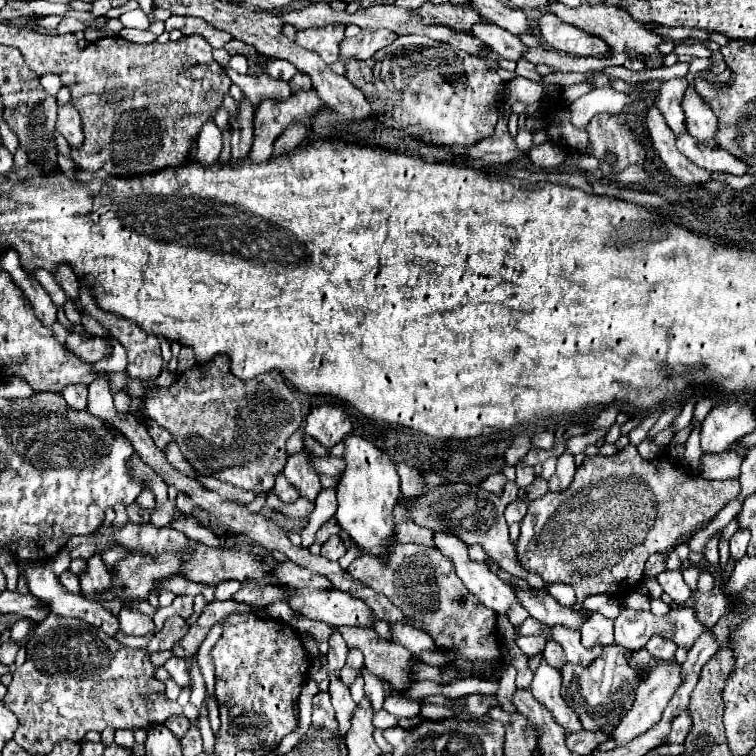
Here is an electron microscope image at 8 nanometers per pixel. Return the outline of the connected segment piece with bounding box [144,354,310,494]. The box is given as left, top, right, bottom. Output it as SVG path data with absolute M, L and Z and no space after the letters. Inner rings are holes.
M220 354L204 364L194 364L180 374L168 388L152 388L146 394L144 410L162 428L166 428L184 458L204 476L230 482L242 490L262 494L272 490L274 476L282 472L286 464L286 440L302 424L302 406L310 404L310 396L296 392L290 382L278 372L264 372L252 380L238 380L230 372L230 360Z

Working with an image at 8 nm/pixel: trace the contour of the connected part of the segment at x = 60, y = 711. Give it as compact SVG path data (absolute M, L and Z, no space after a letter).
M48 614L26 650L26 662L14 670L14 680L2 702L16 714L20 724L14 740L28 754L48 754L60 740L80 742L90 730L142 728L148 732L168 716L182 714L178 702L166 696L164 682L156 678L144 648L124 646L78 618Z

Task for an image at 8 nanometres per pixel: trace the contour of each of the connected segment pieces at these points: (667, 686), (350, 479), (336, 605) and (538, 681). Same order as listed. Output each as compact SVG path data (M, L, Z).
M662 662L662 664L648 676L648 680L646 680L644 684L640 684L640 688L636 690L632 708L626 712L626 716L622 718L622 722L620 722L620 724L616 726L616 730L612 730L612 734L610 734L610 738L612 738L614 744L616 744L616 748L626 746L628 742L632 742L634 738L638 738L640 734L648 732L654 724L660 722L662 710L666 708L666 704L670 702L674 690L678 688L680 678L682 678L682 676L680 676L680 664L676 664L676 662Z
M348 434L342 440L342 444L344 470L336 486L338 510L334 516L358 546L362 546L368 554L380 556L386 552L384 546L390 542L390 536L394 534L392 508L400 498L400 480L396 474L396 466L380 448L376 448L358 434Z
M300 590L288 606L306 618L322 620L330 626L366 624L372 626L372 610L358 598L342 590Z
M542 662L538 666L538 670L534 672L530 692L552 714L552 718L556 720L558 726L562 726L564 730L576 734L576 732L582 730L582 724L580 724L578 716L572 712L572 708L560 696L560 684L562 684L560 670L556 670L556 668L548 666L546 662Z

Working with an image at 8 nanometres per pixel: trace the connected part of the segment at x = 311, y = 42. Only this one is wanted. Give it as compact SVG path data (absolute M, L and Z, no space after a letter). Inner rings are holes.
M328 24L320 28L308 28L296 32L296 44L316 52L326 64L332 64L340 56L340 42L344 38L344 24Z

